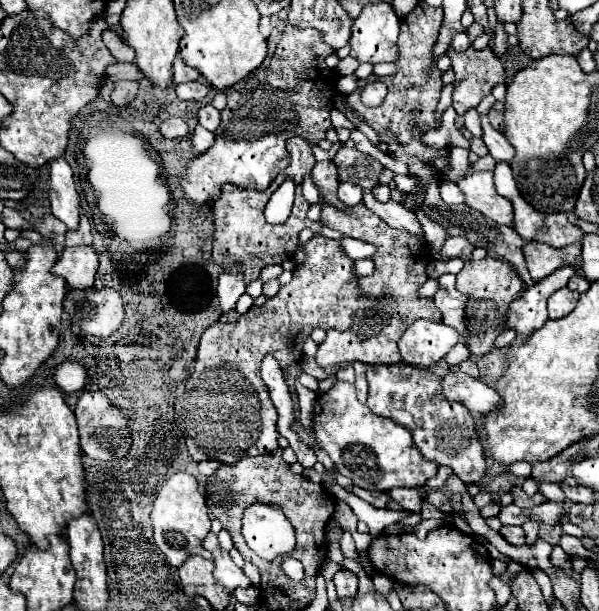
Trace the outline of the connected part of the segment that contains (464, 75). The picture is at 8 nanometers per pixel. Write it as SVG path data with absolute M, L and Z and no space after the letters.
M471 44L467 50L457 52L449 46L447 56L451 58L451 66L455 70L453 108L457 114L465 114L469 108L475 108L495 84L505 82L503 64L491 48L475 50Z

